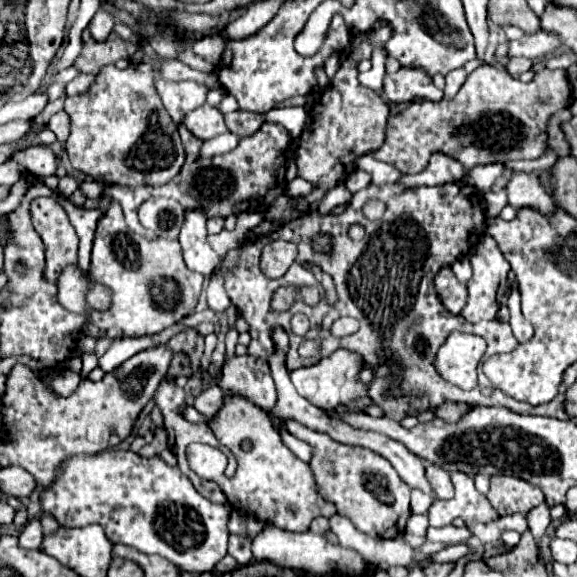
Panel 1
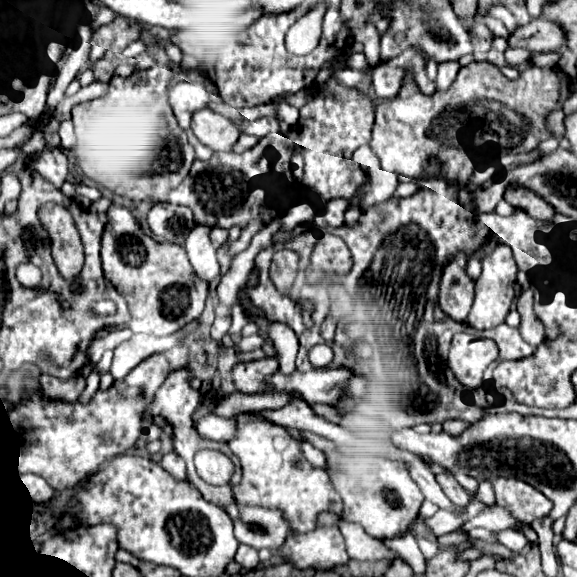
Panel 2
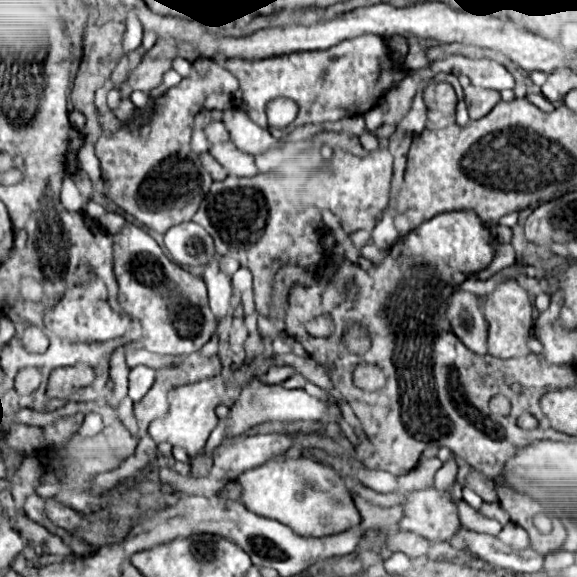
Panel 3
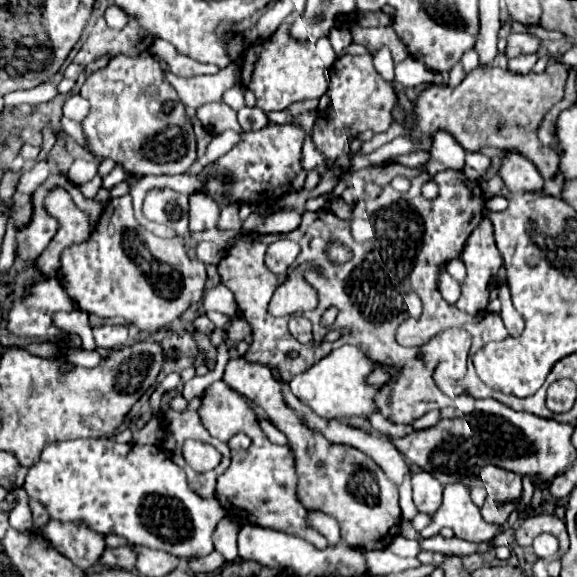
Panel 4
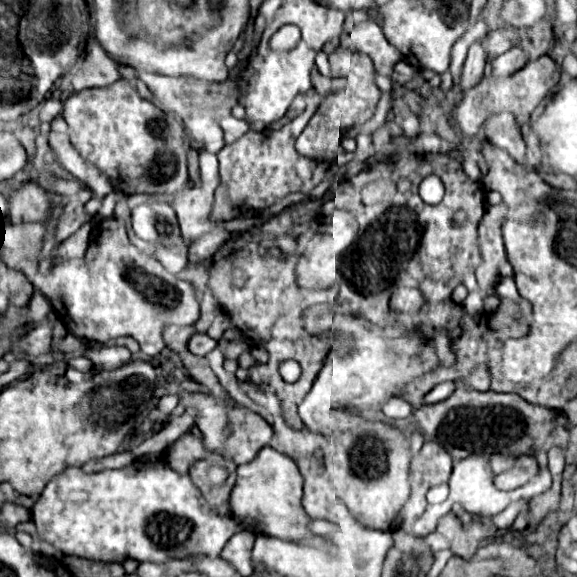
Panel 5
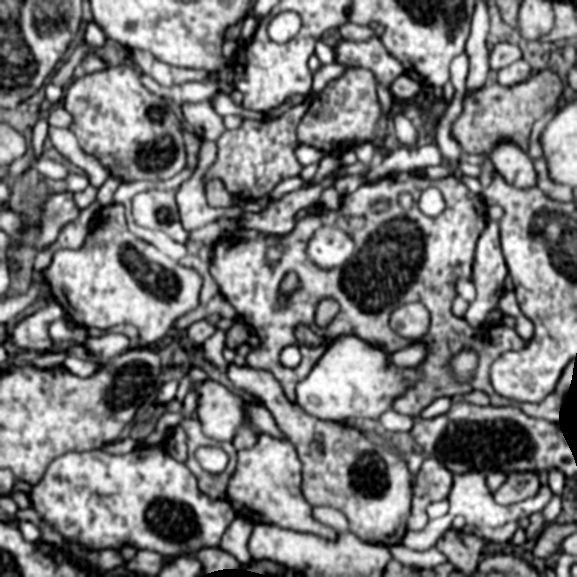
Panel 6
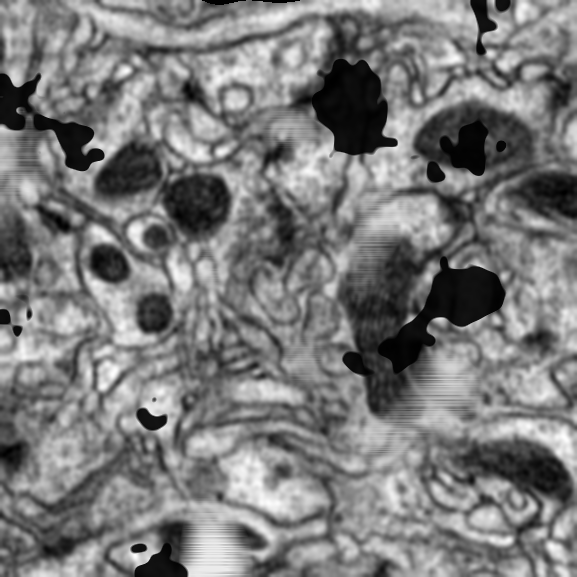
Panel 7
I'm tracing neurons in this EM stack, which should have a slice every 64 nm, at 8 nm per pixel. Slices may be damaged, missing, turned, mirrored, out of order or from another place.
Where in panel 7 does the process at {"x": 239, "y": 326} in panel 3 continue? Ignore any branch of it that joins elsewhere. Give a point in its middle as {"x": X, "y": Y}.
{"x": 205, "y": 330}

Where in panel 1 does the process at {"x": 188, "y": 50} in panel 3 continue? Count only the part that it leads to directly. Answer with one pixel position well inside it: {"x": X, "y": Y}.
{"x": 94, "y": 57}

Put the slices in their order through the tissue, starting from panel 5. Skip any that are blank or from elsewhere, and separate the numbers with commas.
5, 6, 4, 1, 2, 7, 3

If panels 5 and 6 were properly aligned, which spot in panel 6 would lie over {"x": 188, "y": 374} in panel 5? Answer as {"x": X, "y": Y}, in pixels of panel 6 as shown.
{"x": 187, "y": 360}

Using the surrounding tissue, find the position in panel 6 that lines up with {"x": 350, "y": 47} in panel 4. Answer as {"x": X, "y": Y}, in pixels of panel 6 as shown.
{"x": 343, "y": 65}

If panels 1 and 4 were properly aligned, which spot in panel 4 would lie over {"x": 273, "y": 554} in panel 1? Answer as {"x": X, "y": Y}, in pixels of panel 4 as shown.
{"x": 260, "y": 553}

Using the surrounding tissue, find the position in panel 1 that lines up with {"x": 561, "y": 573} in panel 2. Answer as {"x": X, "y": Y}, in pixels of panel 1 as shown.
{"x": 553, "y": 568}

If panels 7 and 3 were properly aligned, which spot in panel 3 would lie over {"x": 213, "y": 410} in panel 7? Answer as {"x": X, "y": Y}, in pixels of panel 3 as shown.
{"x": 245, "y": 421}

